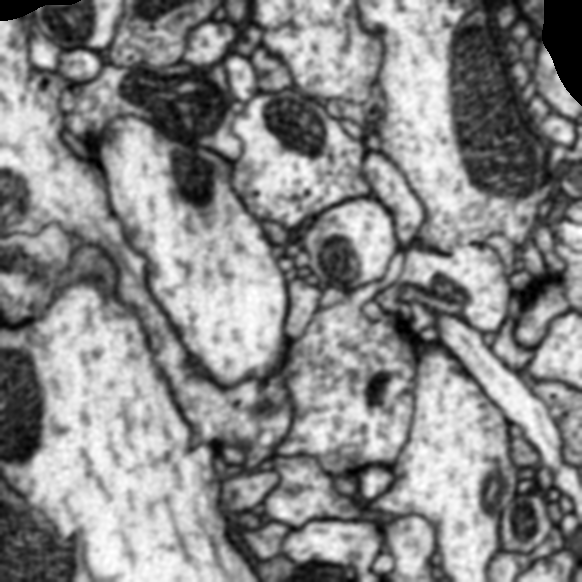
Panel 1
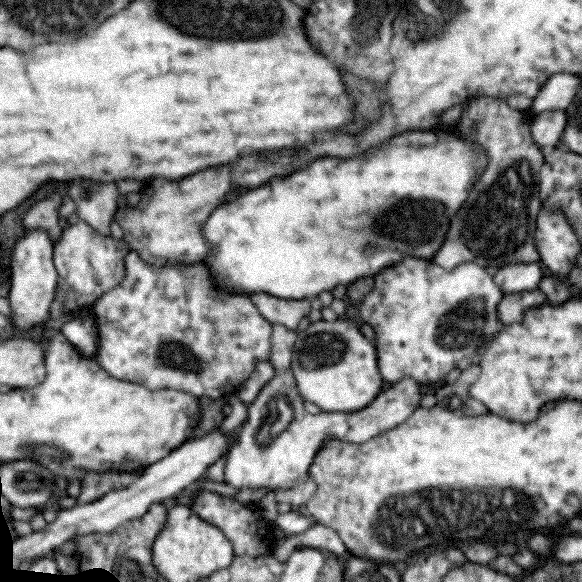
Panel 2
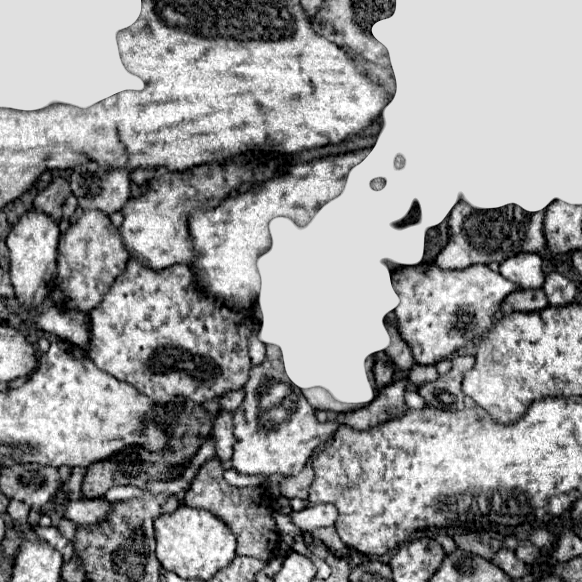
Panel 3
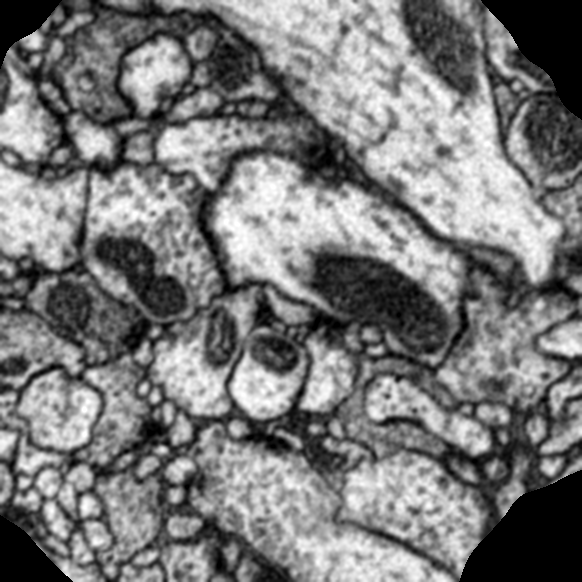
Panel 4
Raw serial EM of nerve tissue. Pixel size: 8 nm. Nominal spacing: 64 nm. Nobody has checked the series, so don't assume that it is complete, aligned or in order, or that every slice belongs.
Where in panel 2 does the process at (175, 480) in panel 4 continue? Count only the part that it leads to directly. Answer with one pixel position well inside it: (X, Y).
(291, 523)

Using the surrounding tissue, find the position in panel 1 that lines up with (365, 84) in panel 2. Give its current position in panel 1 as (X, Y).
(68, 251)

